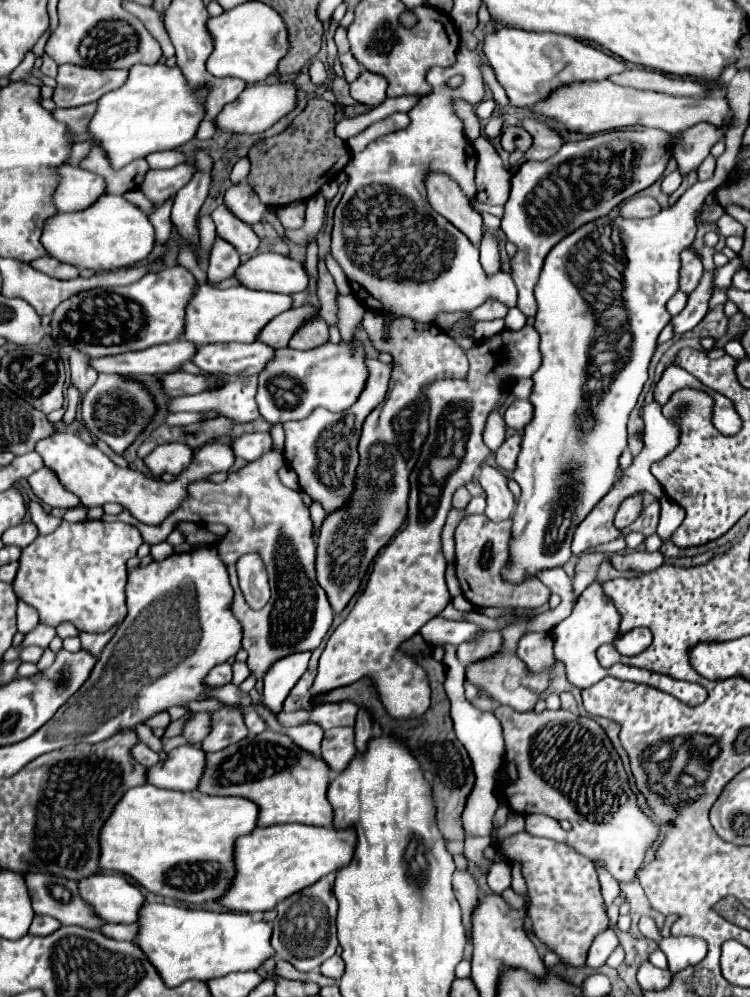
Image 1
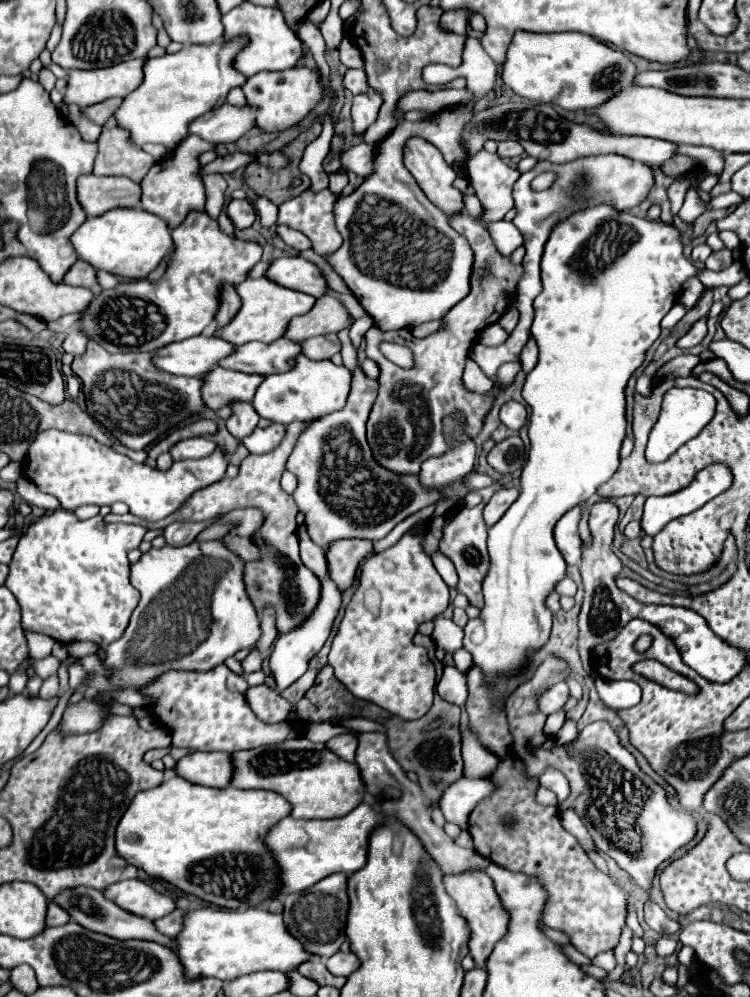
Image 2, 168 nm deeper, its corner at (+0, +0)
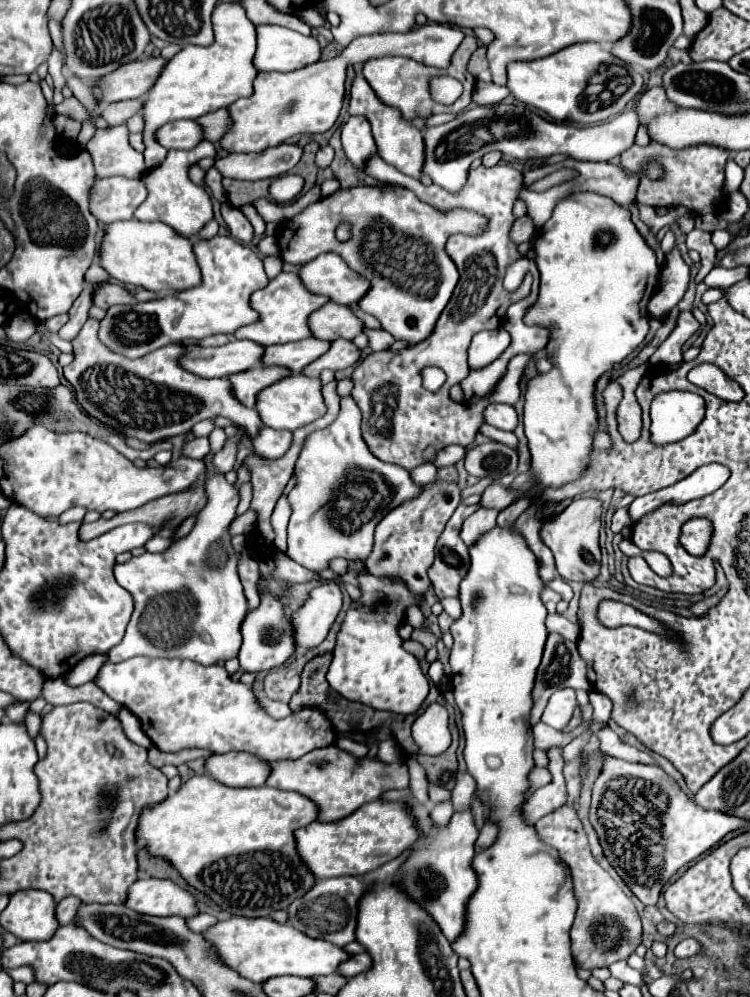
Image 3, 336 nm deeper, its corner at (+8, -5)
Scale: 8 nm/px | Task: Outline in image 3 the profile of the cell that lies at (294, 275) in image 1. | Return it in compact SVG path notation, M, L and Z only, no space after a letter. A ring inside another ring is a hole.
M322 253L300 269L304 285L342 305L356 305L370 289L370 281L352 271L336 253Z

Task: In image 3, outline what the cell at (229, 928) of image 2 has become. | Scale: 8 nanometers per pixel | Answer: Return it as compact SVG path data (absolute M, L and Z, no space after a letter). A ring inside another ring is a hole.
M230 917L226 921L218 921L204 933L206 941L214 945L214 951L230 965L234 971L242 973L242 977L250 981L268 981L272 977L296 976L318 977L330 975L338 969L340 963L350 959L342 947L332 945L324 939L312 939L306 933L294 929L286 923L276 923L270 917L262 919L246 919L246 917Z

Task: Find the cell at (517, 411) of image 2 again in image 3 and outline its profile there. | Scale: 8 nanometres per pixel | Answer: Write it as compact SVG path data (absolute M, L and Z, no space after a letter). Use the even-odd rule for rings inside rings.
M490 403L484 409L484 421L502 429L502 431L514 431L514 427L518 423L518 415L516 415L516 409L512 405Z

